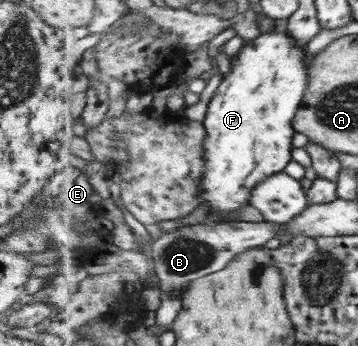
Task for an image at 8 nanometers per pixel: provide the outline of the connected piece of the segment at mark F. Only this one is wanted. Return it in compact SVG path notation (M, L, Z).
M288 21L276 22L270 33L260 34L254 41L246 41L232 60L231 69L223 72L215 95L208 104L203 124L207 131L203 149L207 166L202 176L203 203L210 206L210 214L228 213L251 205L251 195L257 183L284 171L293 160L293 137L297 133L294 118L309 87L307 51L286 33Z

